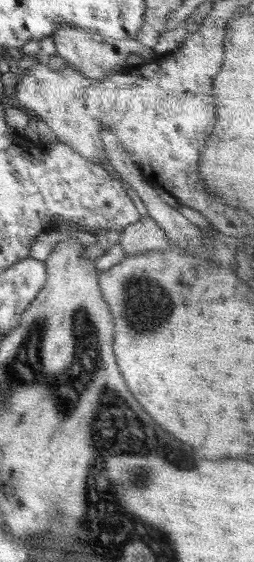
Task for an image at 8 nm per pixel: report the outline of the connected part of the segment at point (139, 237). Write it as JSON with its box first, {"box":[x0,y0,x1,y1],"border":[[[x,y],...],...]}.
{"box":[119,216,170,255],"border":[[[141,216],[140,221],[132,223],[119,233],[119,245],[126,251],[127,255],[144,254],[150,250],[166,250],[170,247],[166,233],[150,217]]]}

